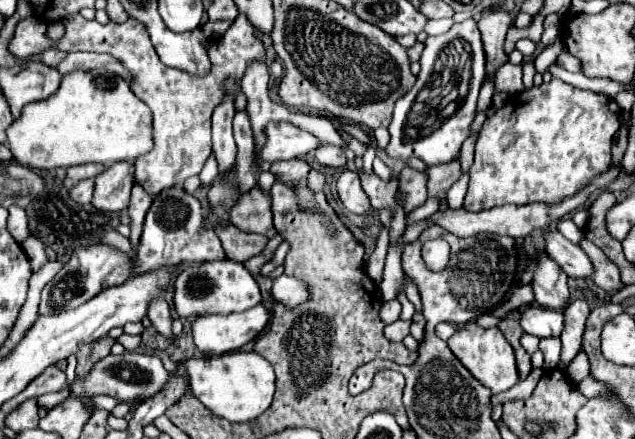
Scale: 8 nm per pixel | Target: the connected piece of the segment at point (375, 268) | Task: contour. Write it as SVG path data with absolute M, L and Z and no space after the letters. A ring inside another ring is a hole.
M381 223L381 233L377 237L377 245L375 245L375 251L371 253L371 257L367 259L365 263L365 273L375 281L379 283L381 281L381 275L383 275L383 263L385 263L385 253L387 253L387 245L389 245L389 231L387 227Z

